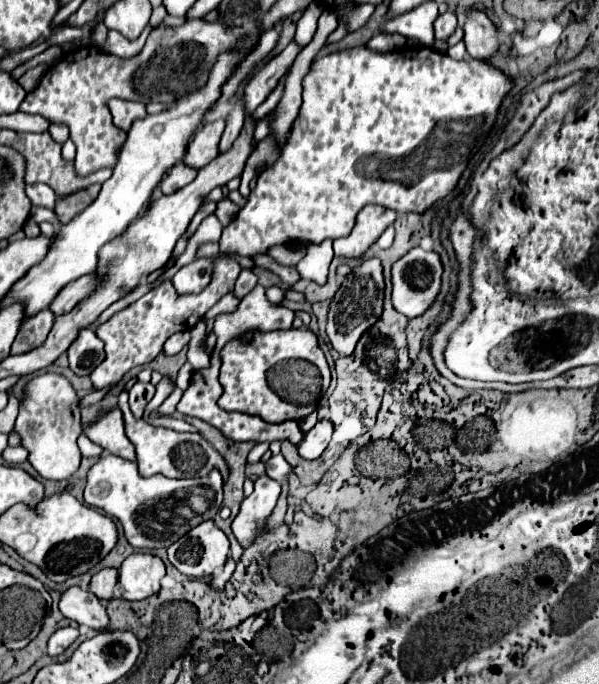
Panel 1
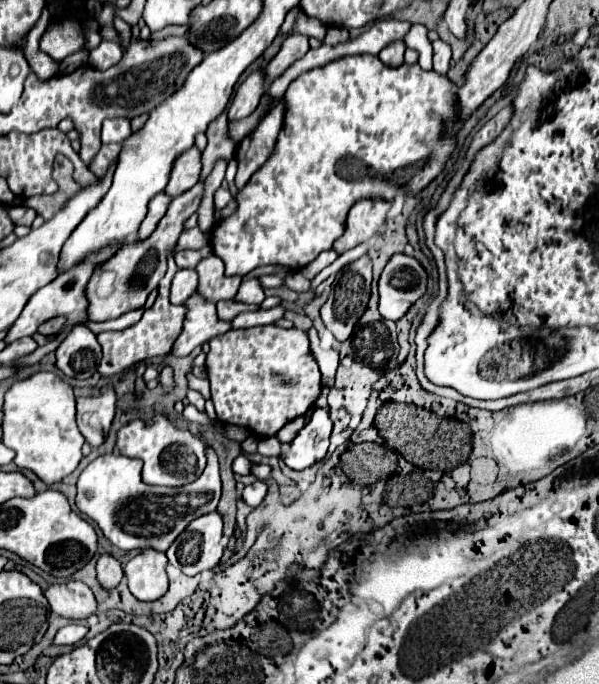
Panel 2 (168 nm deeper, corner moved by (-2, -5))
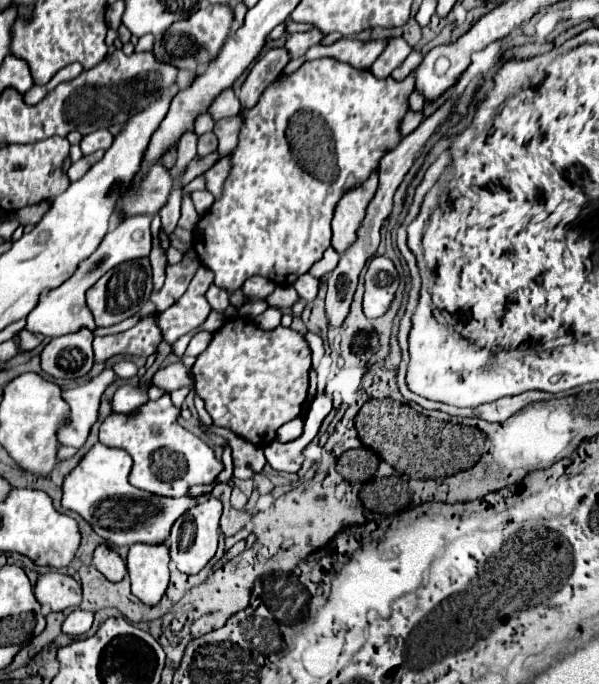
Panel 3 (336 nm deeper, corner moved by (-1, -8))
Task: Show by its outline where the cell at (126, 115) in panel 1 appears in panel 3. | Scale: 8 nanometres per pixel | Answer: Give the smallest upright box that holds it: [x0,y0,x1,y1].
[80,130,114,154]

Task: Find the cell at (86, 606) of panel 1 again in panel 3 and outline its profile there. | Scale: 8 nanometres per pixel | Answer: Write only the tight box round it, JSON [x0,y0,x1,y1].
[34,572,82,612]

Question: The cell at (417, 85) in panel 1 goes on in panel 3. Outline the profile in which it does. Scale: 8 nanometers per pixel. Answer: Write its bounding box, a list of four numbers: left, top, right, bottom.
[194,58,412,292]

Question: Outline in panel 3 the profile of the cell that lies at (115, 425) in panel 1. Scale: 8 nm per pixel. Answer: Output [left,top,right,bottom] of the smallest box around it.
[58,370,116,448]

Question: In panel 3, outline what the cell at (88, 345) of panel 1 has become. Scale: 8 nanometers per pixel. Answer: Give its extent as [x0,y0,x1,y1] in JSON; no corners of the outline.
[40,328,94,380]

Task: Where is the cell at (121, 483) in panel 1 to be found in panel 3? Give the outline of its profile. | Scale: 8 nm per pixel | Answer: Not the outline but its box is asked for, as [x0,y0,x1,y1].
[62,444,202,546]

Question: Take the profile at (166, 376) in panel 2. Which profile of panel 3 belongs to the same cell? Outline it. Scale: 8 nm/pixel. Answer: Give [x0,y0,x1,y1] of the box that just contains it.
[100,392,222,496]

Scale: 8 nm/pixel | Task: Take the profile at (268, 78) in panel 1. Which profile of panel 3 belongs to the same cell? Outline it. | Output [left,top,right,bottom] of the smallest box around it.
[286,30,324,60]

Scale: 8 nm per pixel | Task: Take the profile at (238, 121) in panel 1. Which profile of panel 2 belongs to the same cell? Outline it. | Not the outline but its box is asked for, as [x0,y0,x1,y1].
[227,71,265,119]

